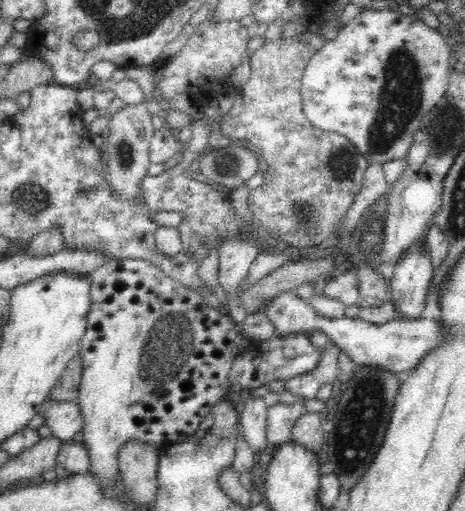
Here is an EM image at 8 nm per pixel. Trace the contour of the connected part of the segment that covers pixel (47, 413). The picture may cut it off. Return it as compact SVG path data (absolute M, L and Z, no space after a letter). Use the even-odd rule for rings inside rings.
M48 398L42 403L39 413L45 418L52 436L62 441L72 440L82 430L83 418L77 403Z

